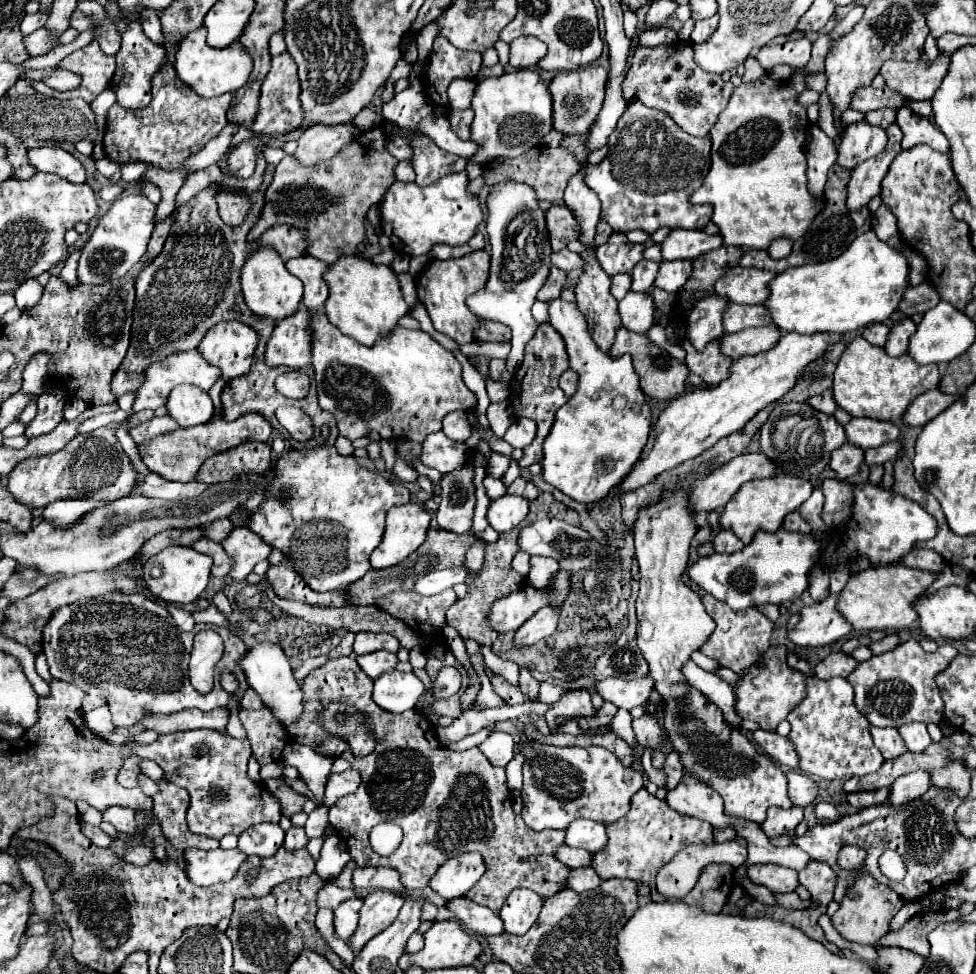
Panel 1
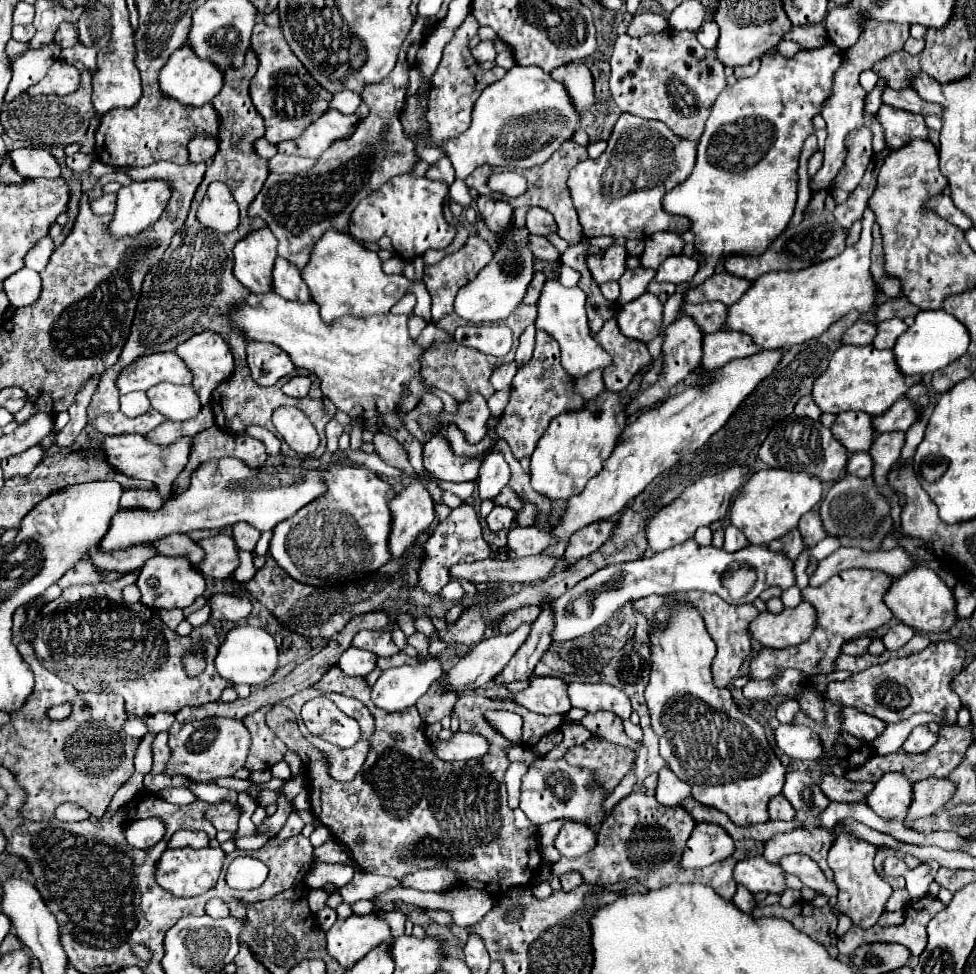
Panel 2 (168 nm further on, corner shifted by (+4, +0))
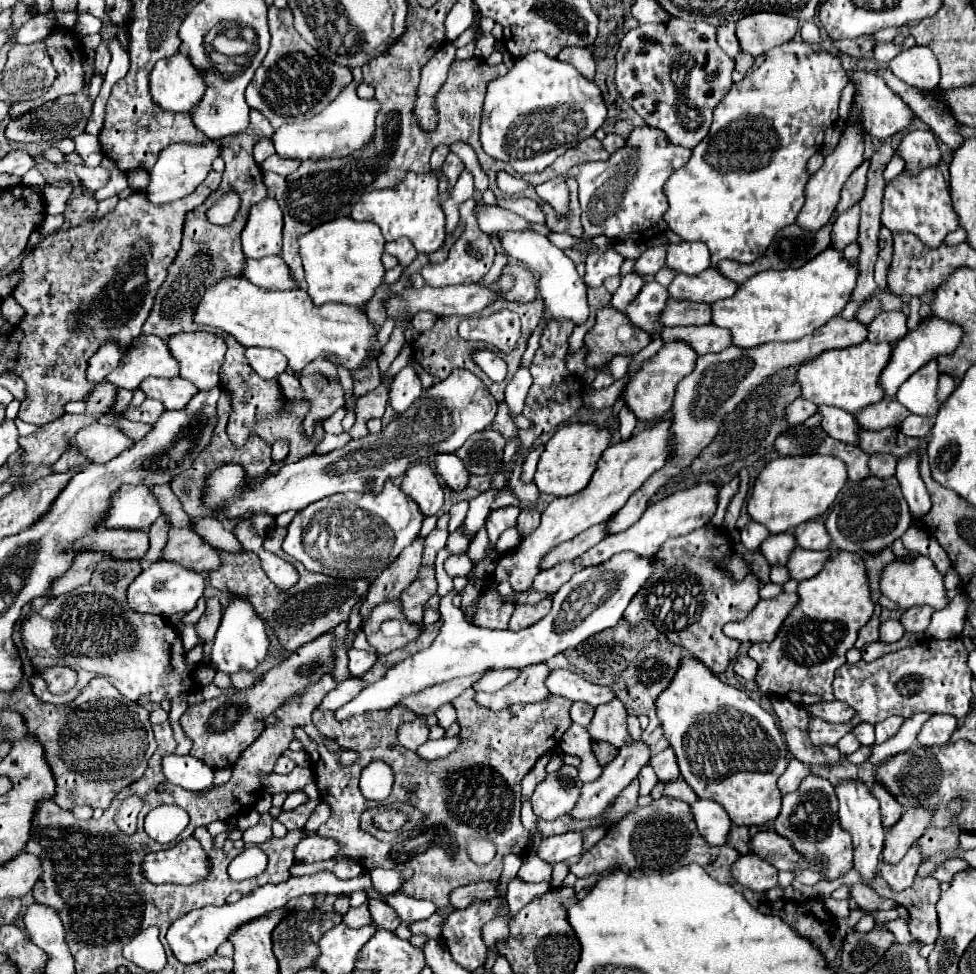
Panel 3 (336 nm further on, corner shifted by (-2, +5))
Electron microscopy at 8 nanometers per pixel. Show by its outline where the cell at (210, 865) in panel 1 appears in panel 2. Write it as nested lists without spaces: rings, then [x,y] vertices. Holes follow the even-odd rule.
[[[219,847],[167,849],[157,865],[157,883],[177,897],[195,897],[215,887],[223,861],[225,861],[225,853]]]

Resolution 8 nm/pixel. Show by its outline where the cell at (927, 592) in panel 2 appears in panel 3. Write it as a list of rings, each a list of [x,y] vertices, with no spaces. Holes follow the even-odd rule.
[[[915,556],[911,562],[905,560],[893,560],[891,564],[887,564],[881,572],[881,580],[879,580],[879,590],[883,596],[887,596],[889,600],[893,600],[901,610],[907,610],[911,606],[923,606],[929,604],[935,610],[945,608],[949,602],[945,598],[945,586],[943,586],[943,576],[937,574],[933,562],[925,556]]]

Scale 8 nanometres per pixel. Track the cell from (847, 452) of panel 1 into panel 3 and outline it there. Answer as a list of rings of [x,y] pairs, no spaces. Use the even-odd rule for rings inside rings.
[[[873,454],[869,460],[871,474],[883,480],[895,476],[895,466],[897,466],[897,458],[893,458],[891,454]]]

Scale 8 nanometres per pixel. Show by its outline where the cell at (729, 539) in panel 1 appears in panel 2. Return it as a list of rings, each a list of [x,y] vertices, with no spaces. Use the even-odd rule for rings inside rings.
[[[731,525],[725,527],[725,543],[723,543],[725,551],[733,553],[733,551],[739,551],[739,549],[743,549],[747,545],[749,545],[747,537],[737,527],[731,527]]]

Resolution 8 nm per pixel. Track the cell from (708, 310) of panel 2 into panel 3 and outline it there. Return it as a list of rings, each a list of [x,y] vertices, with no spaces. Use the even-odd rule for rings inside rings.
[[[669,298],[665,310],[661,312],[663,326],[701,326],[711,322],[711,306],[697,302],[679,302]]]

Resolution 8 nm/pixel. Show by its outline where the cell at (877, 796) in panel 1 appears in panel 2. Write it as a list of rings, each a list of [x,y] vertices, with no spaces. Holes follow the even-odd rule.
[[[823,775],[821,791],[827,795],[829,801],[841,801],[841,803],[859,803],[867,799],[867,791],[875,787],[873,783],[851,783],[845,777],[835,775]]]

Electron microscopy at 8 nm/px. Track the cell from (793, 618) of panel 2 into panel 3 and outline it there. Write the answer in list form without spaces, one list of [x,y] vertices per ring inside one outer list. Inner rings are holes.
[[[785,592],[771,600],[759,600],[745,620],[725,624],[725,634],[739,642],[771,642],[795,604],[797,594]]]

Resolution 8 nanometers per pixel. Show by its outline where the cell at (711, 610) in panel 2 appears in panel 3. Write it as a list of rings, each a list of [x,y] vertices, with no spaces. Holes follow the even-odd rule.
[[[717,526],[717,530],[711,528],[697,528],[687,536],[679,536],[679,538],[671,538],[667,540],[657,558],[657,570],[653,572],[653,578],[649,578],[649,582],[645,582],[645,586],[641,586],[641,590],[633,596],[633,600],[629,602],[623,618],[631,624],[639,622],[639,620],[649,620],[653,622],[653,626],[657,626],[659,632],[663,632],[673,644],[687,648],[691,654],[695,654],[705,666],[709,666],[713,672],[723,672],[727,668],[727,664],[737,656],[737,650],[741,646],[739,640],[727,638],[723,634],[723,626],[727,622],[735,622],[735,620],[743,620],[753,606],[759,602],[759,580],[755,574],[747,574],[743,580],[735,580],[721,564],[721,560],[727,560],[733,554],[733,546],[731,546],[731,536],[727,532],[723,532],[723,526]]]

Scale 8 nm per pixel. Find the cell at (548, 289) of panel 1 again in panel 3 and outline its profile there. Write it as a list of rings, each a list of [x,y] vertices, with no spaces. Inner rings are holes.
[[[507,264],[503,268],[501,274],[509,274],[513,276],[513,290],[509,290],[509,294],[505,294],[503,298],[509,302],[531,302],[537,296],[537,284],[533,274],[523,268],[521,264]]]

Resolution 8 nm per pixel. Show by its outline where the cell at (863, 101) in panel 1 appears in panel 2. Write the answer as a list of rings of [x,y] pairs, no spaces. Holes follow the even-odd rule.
[[[885,87],[881,101],[891,105],[891,107],[899,107],[903,111],[909,113],[919,113],[919,115],[941,115],[941,107],[935,103],[927,103],[923,101],[915,89],[891,89]]]

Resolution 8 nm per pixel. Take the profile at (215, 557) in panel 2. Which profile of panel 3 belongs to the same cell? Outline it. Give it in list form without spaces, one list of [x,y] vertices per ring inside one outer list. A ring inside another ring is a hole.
[[[169,528],[167,544],[161,550],[161,560],[177,562],[193,572],[217,570],[221,564],[215,548],[203,542],[189,528]]]

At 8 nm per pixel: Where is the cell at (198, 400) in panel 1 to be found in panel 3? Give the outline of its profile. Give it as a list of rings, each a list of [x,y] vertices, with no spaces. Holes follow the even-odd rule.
[[[145,378],[139,390],[145,392],[147,398],[161,400],[167,410],[181,410],[185,404],[197,394],[197,386],[185,378]]]

